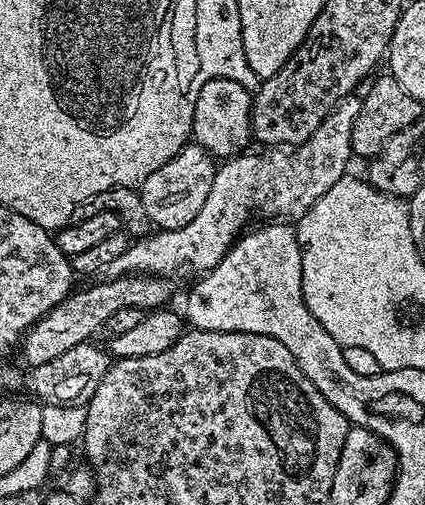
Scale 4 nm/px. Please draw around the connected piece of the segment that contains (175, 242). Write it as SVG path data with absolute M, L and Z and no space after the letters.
M357 95L347 96L328 114L328 118L324 118L324 122L320 122L318 129L297 146L270 146L263 151L266 152L263 156L250 150L223 159L215 167L212 190L208 190L208 199L200 214L196 214L188 226L154 230L145 238L135 239L118 259L117 267L126 274L163 278L173 277L173 272L182 267L198 272L194 274L205 274L222 261L253 216L273 218L278 222L298 221L347 175L349 168L346 167L352 161L352 126L356 114L360 114L361 105Z

